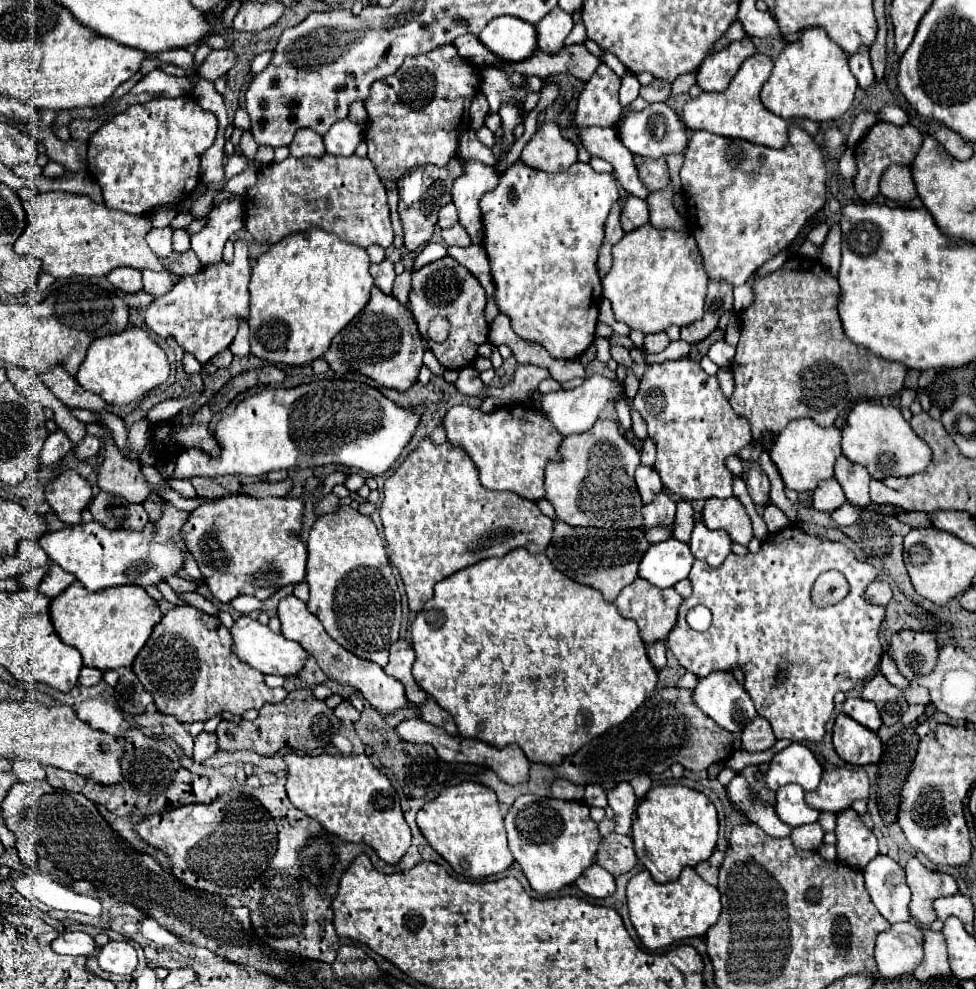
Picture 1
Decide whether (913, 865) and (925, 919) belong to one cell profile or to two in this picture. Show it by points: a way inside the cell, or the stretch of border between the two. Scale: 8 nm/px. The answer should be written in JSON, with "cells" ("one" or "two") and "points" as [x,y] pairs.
{"cells":"one","points":[[922,892]]}

